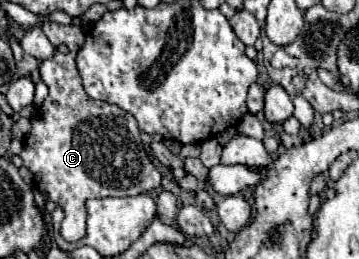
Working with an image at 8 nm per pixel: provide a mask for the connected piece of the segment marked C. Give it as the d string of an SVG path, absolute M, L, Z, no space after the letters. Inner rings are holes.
M56 50L56 54L40 64L42 80L46 82L50 94L46 96L44 104L38 108L36 116L32 118L32 130L24 140L24 150L20 154L24 166L32 172L34 184L40 190L46 190L48 200L56 202L64 210L62 220L62 236L68 242L78 242L86 234L87 212L84 202L88 198L104 198L104 196L134 196L142 192L156 190L162 184L162 174L152 164L142 140L140 130L134 116L128 116L122 108L106 102L92 100L84 88L80 74L76 70L76 54L68 52L62 54Z

